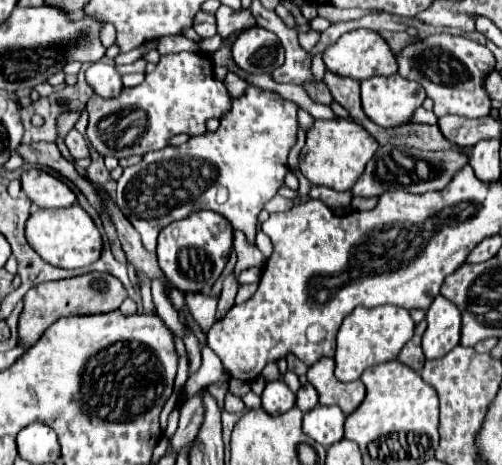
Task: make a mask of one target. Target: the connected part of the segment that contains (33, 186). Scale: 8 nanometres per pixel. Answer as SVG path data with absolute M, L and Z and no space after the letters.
M29 169L21 175L23 193L43 209L57 209L77 203L75 193L57 177L41 169Z

